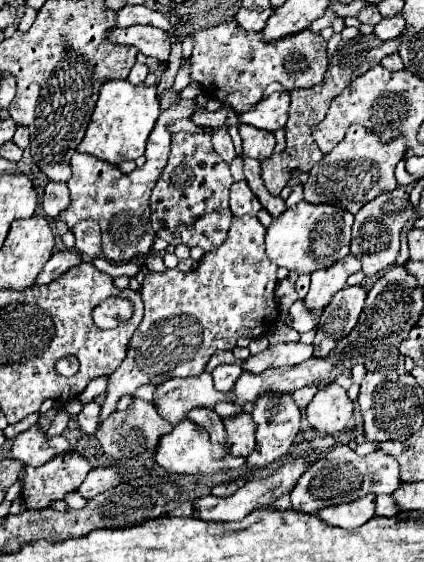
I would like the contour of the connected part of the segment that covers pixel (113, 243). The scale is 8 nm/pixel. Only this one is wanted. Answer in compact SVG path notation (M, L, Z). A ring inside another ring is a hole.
M193 99L179 101L169 111L163 111L155 131L149 137L147 143L147 161L143 167L131 171L129 175L121 173L117 165L105 163L89 153L77 153L71 159L73 175L69 179L69 191L71 191L71 205L67 211L61 213L61 221L65 221L69 227L73 227L81 219L95 219L101 225L103 233L103 257L111 263L127 263L135 259L141 253L149 253L155 241L155 231L149 223L149 195L161 177L161 171L169 159L171 151L171 133L167 131L167 125L177 119L187 119L193 111L197 111L197 105Z

